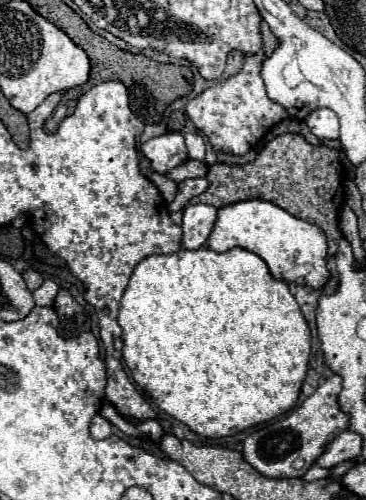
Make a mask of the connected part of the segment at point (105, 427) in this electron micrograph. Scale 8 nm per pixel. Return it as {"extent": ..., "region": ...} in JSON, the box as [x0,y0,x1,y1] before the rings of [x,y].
{"extent":[90,413,112,439],"region":[[[96,413],[96,415],[92,417],[92,423],[90,423],[90,435],[92,435],[94,439],[106,439],[106,437],[110,437],[110,433],[112,433],[110,421],[104,419],[100,413]]]}

